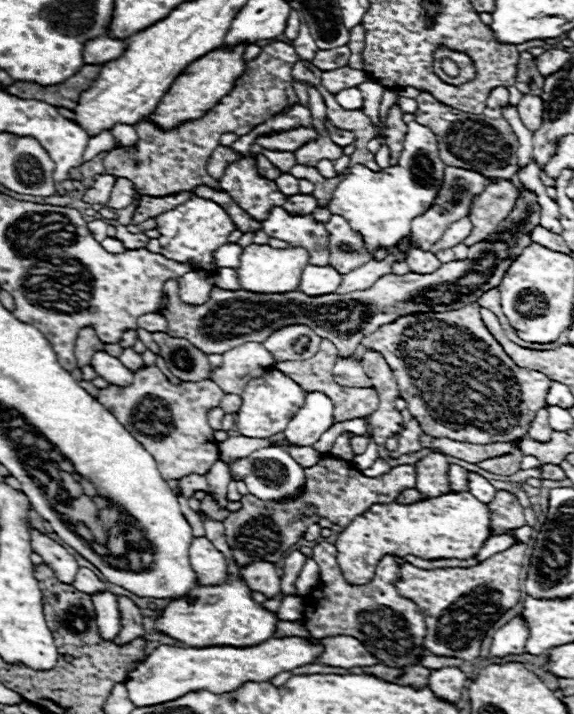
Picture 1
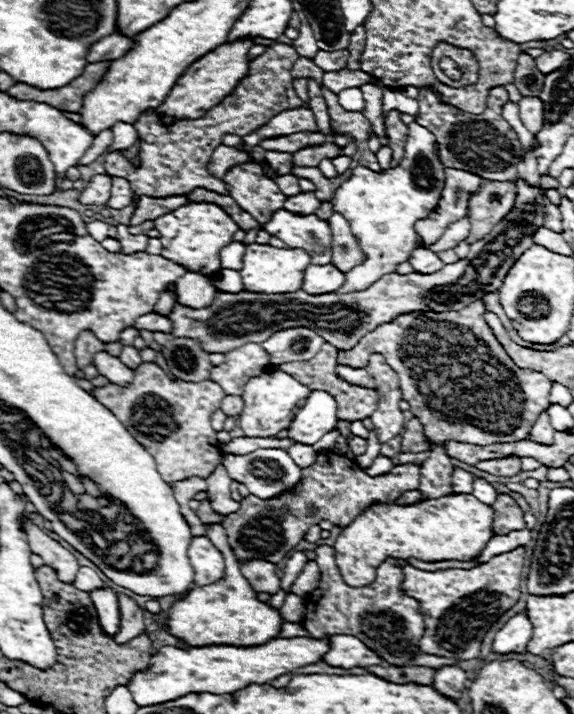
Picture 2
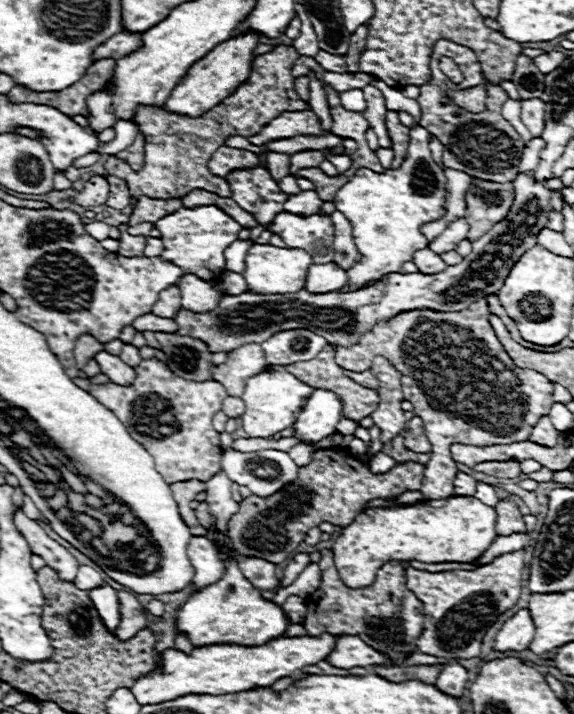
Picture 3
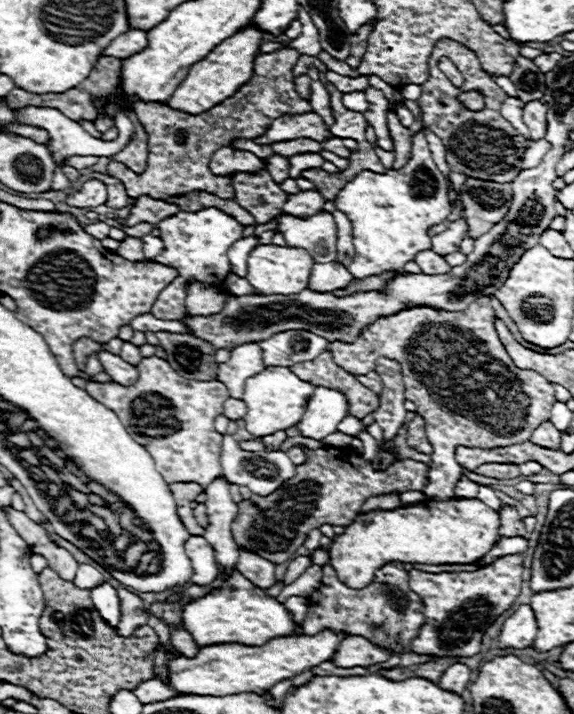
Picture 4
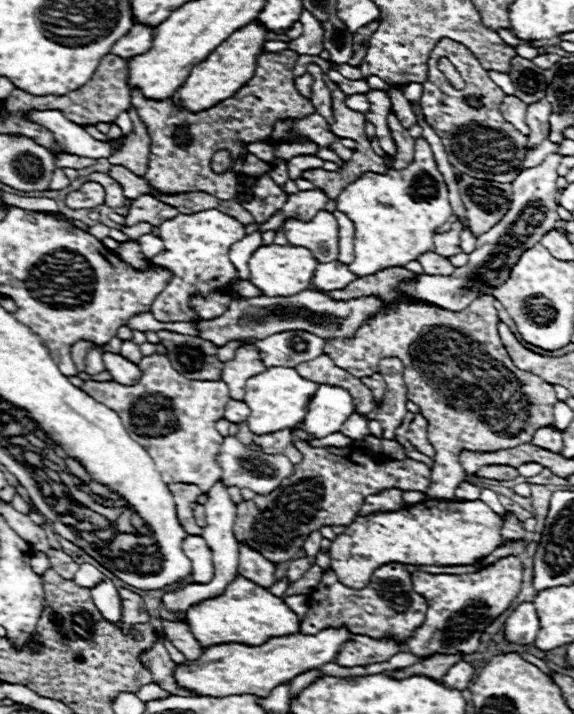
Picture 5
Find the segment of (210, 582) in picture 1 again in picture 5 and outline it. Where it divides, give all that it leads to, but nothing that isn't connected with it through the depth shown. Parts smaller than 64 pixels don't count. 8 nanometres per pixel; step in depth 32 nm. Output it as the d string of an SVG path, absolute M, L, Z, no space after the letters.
M188 536L182 544L184 554L192 560L192 580L194 582L210 582L214 578L214 562L212 550L200 536Z

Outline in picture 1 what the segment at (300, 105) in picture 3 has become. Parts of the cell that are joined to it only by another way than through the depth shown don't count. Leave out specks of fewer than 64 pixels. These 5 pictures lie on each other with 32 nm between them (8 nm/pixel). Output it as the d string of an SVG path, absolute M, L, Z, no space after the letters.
M272 42L264 46L262 52L246 64L244 74L234 82L230 94L226 94L202 118L184 122L182 126L170 132L156 128L148 120L140 120L138 124L134 124L138 132L136 146L110 150L104 158L106 174L128 178L140 196L176 194L182 190L194 190L200 184L220 188L220 182L210 178L206 172L208 158L218 146L220 134L234 132L238 136L244 136L258 124L266 122L270 116L278 114L286 104L298 104L298 98L292 88L294 80L290 76L296 62L298 54L290 44Z

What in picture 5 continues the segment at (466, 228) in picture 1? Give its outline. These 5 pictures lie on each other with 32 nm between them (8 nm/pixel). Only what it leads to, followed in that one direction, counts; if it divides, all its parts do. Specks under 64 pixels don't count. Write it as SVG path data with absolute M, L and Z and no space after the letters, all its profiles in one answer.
M456 220L454 224L452 224L452 230L448 230L448 232L442 232L442 234L436 234L436 238L434 238L434 246L436 246L436 254L440 254L440 256L454 256L454 254L460 254L462 250L460 250L460 226L462 226L462 222L460 220Z

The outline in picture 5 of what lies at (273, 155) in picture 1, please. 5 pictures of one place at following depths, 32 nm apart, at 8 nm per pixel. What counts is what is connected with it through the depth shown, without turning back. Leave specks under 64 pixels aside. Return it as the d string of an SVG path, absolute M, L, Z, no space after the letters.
M274 158L272 160L272 170L270 170L270 176L272 176L272 180L282 188L284 186L284 182L288 180L288 172L286 172L286 162L282 162L282 160L278 160L278 158Z

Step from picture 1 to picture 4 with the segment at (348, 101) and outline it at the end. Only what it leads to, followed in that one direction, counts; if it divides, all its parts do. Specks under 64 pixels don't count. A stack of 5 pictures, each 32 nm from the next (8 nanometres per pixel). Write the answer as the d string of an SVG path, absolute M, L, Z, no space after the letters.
M346 92L342 102L350 108L350 110L356 110L356 112L366 112L368 110L368 102L364 98L364 92Z

